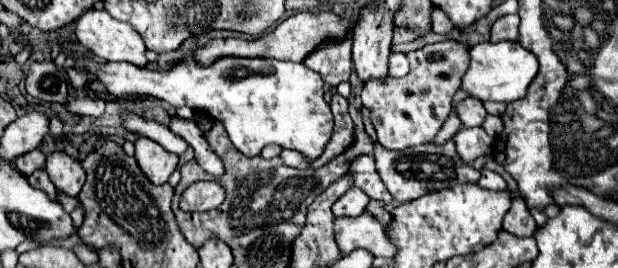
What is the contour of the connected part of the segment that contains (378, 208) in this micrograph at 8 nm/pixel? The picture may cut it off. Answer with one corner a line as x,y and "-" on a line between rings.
370,200
366,210
378,220
378,222
384,222
384,226
388,226
388,222
392,222
392,214
386,210
386,204
384,202
376,202
376,200

